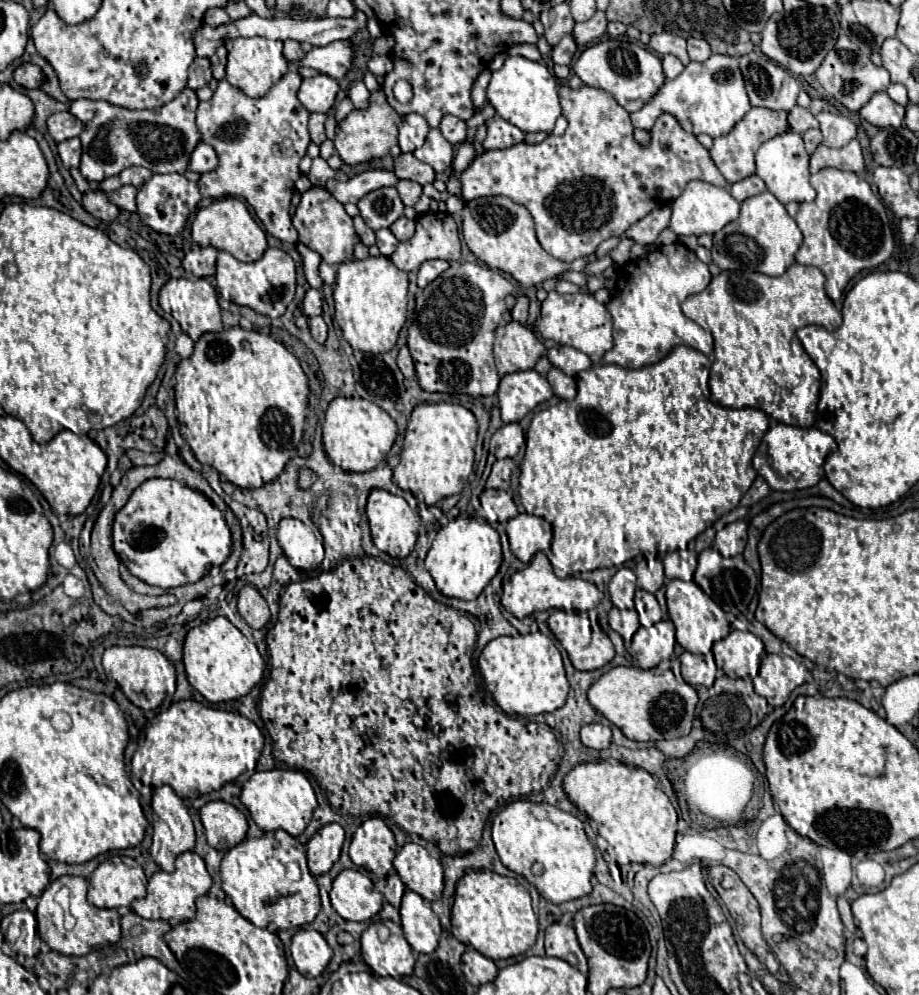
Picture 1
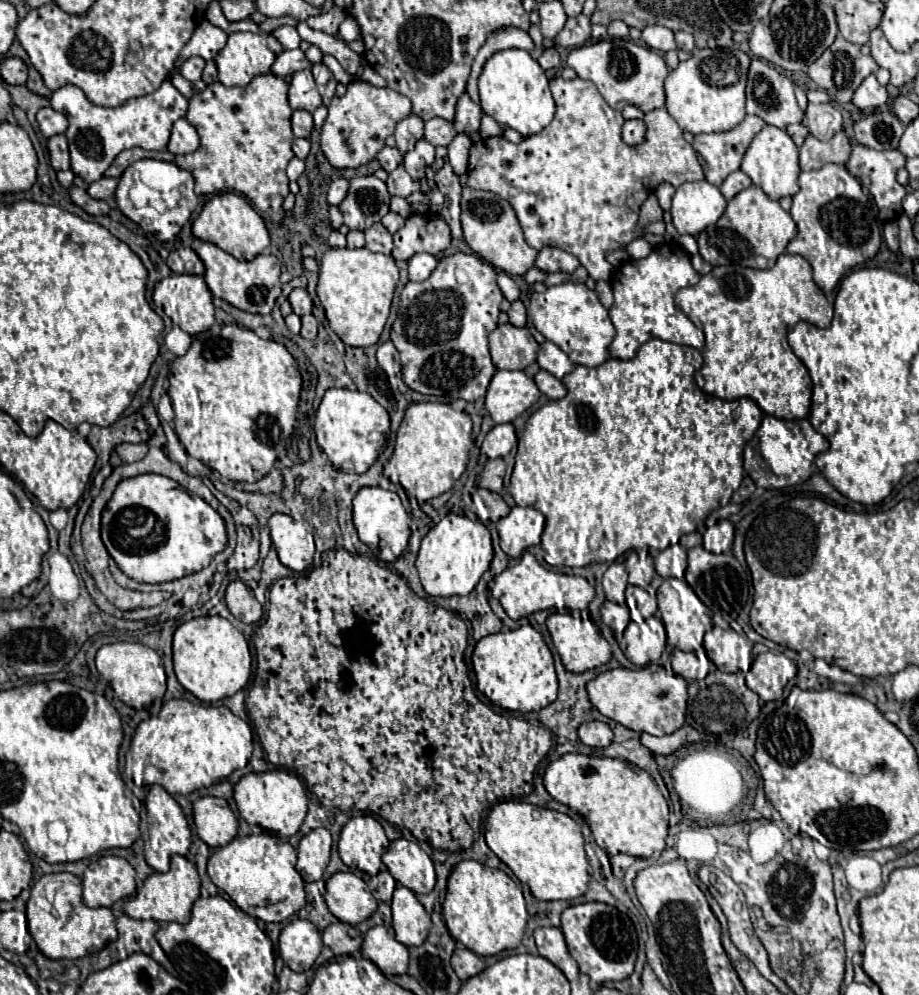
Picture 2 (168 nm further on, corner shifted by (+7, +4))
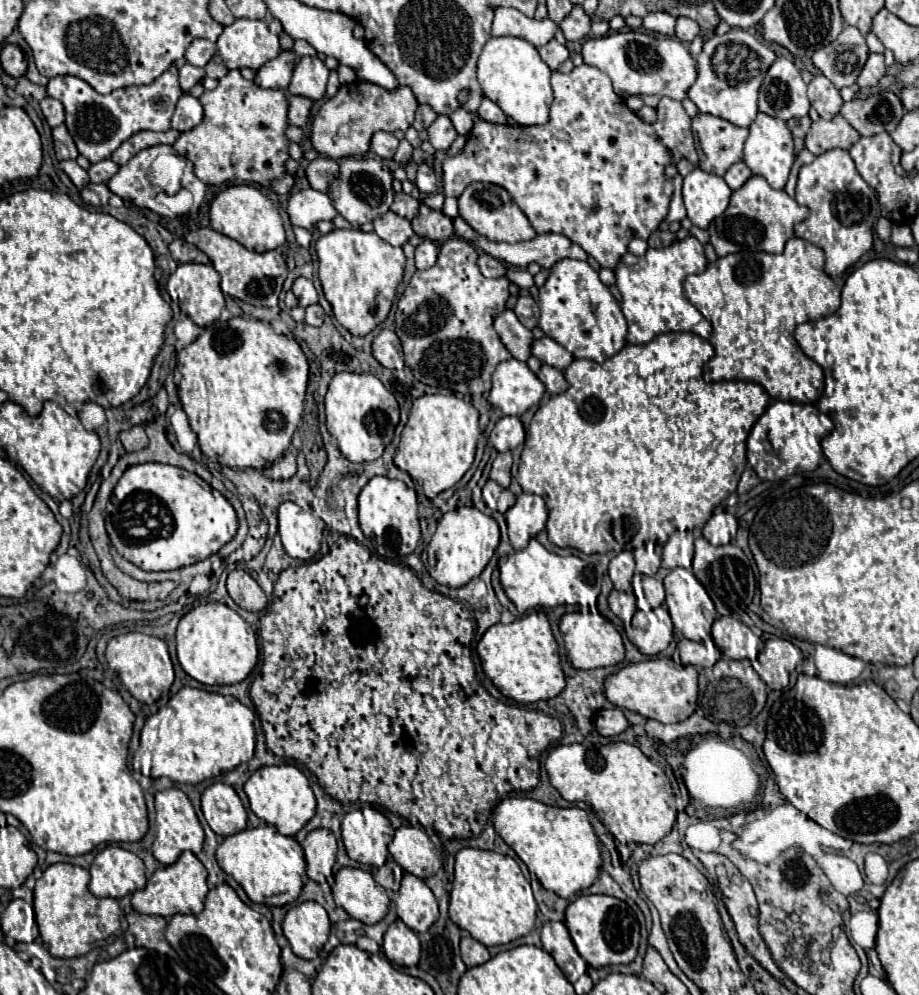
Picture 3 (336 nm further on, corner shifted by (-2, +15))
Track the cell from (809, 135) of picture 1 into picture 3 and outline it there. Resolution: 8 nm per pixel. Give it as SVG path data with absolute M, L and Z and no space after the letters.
M801 117L801 119L789 119L787 121L791 133L793 133L793 139L795 139L795 151L799 153L803 149L803 139L805 139L805 133L807 129L811 127L811 119L809 117Z

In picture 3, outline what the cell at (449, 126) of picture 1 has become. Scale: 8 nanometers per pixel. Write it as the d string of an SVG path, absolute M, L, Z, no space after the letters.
M439 115L433 125L427 129L429 133L429 141L435 149L443 149L447 151L451 147L451 143L457 139L457 131L453 129L453 123L449 121L447 115Z

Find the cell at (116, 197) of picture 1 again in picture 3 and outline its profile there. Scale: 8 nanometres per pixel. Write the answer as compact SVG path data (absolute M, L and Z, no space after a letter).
M103 159L89 169L89 181L91 183L107 183L115 173L119 171L119 165L113 163L111 159Z

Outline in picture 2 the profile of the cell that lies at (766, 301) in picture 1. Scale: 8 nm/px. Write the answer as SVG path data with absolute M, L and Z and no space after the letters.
M782 254L768 270L738 264L716 266L696 286L678 290L674 302L704 332L704 366L700 374L706 394L722 400L750 398L764 412L782 420L808 416L812 380L788 346L786 334L798 322L826 328L832 322L834 309L812 280L812 268L802 256Z

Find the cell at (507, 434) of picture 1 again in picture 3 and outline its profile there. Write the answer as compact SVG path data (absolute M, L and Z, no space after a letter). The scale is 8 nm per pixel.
M501 417L495 423L495 427L489 435L489 441L497 451L511 451L517 445L521 445L525 441L525 429L523 429L521 419L519 417Z

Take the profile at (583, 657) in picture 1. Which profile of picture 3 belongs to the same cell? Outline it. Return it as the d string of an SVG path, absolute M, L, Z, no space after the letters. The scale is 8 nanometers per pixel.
M597 601L595 605L591 605L589 609L581 609L579 611L573 611L573 613L565 613L561 617L561 633L563 633L563 639L565 639L565 649L567 649L567 657L571 661L571 665L575 669L597 669L597 667L609 667L609 665L615 665L619 663L623 657L625 657L625 649L623 649L623 639L619 635L619 631L605 619L601 617L597 607Z

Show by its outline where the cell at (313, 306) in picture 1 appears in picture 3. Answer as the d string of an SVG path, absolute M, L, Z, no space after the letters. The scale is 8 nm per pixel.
M305 277L295 279L295 283L293 283L293 293L295 293L295 297L299 299L299 305L301 305L301 307L309 307L309 305L317 303L317 299L319 299L313 283L311 283L309 279L305 279Z

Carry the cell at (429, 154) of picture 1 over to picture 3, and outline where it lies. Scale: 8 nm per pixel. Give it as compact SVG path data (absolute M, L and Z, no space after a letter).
M421 163L419 169L417 169L415 185L417 185L417 189L419 189L423 195L429 195L429 193L435 193L435 191L437 191L437 177L435 177L433 169L427 167L425 163Z

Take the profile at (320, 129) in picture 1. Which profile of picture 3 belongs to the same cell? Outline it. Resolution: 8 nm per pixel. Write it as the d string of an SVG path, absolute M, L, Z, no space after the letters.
M289 95L289 125L305 127L309 123L311 105L313 105L313 101L309 101L307 97Z

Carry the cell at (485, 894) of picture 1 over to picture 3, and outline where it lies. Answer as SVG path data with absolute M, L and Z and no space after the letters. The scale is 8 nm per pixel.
M461 849L455 857L455 879L449 901L449 917L483 945L503 945L527 935L537 917L531 885L515 859L483 849Z

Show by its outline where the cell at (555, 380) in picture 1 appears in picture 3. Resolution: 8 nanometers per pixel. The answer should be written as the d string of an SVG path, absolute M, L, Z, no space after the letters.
M543 365L543 367L541 367L541 371L537 373L537 377L545 383L547 391L549 391L549 393L553 393L553 395L563 393L563 391L569 387L569 383L565 381L563 371L559 371L559 369L551 367L551 365Z

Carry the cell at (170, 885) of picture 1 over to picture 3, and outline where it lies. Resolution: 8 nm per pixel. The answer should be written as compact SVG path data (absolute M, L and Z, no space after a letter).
M183 851L173 865L157 869L147 881L147 887L133 893L131 903L135 911L147 913L147 915L161 915L161 917L171 917L177 913L197 915L203 911L205 895L207 895L207 869L195 857L195 853Z

